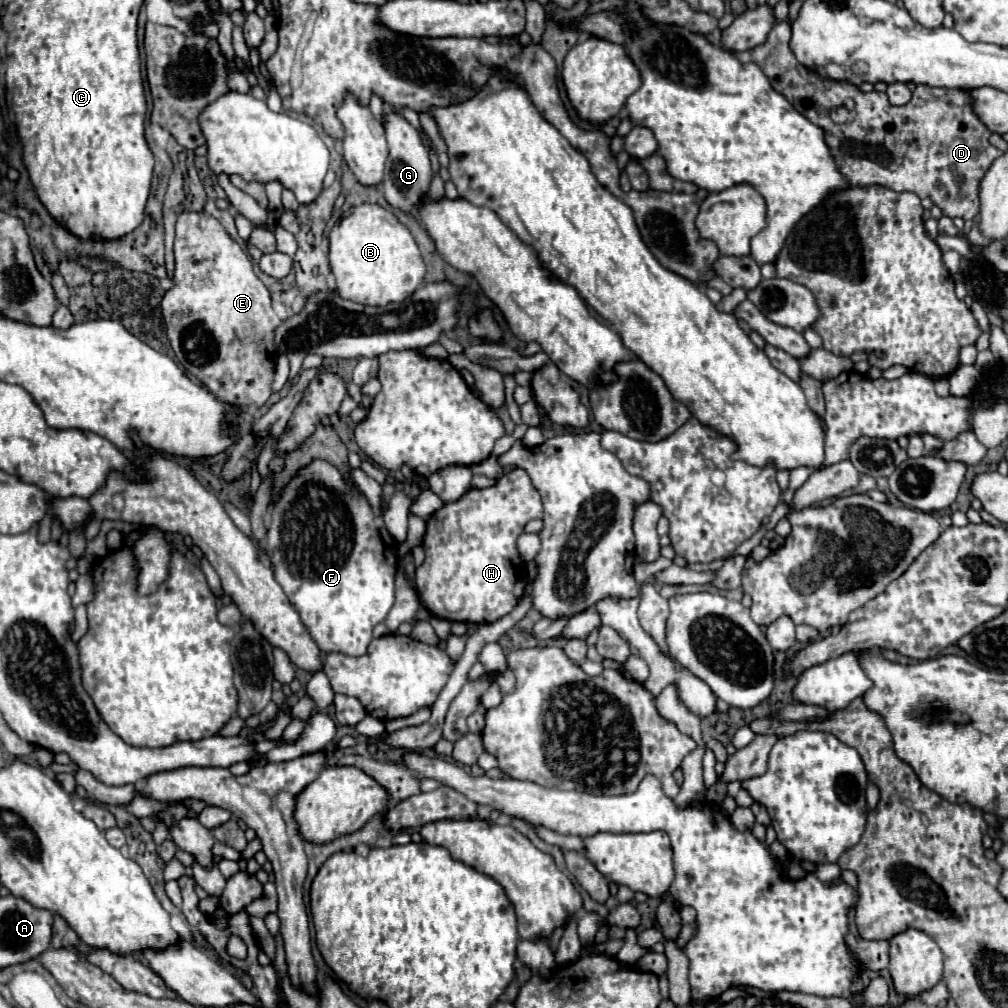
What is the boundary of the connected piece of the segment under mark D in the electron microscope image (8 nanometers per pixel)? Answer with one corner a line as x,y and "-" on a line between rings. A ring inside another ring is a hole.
776,24
766,42
736,56
740,62
754,62
768,76
772,88
780,92
800,114
808,116
812,124
824,128
826,144
844,176
854,186
872,186
880,184
894,192
916,192
920,198
930,198
944,216
974,220
978,216
978,186
984,178
984,172
990,168
992,160
996,160
1002,152
990,144
992,132
986,124
976,116
972,108
972,96
966,90
954,88
932,88
932,86
916,86
912,100
904,106
890,106
888,96
884,92
860,92
854,84
848,82
832,82
810,68
804,68
792,54
788,46
790,24
-
866,162
876,162
884,170
860,170
868,168

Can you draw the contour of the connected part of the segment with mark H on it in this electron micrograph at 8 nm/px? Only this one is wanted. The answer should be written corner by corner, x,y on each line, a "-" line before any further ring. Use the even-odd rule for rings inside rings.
514,468
510,472
506,472
494,486
490,488
472,488
468,490
462,498
458,498
456,502
448,502
444,504
440,510
436,510
428,522
426,522
426,534
424,534
424,540
422,540
422,548
424,548
424,562
422,566
418,566
416,570
416,594
420,598
420,604
432,614
432,616
438,616
438,618
444,618
444,620
450,620
450,622
466,622
466,624
490,624
490,622
496,622
500,620
502,616
506,616
516,604
518,600
522,598
524,594
524,586
526,586
526,580
528,580
528,574
524,570
524,562
516,550
516,538
524,532
524,526
528,520
534,520
534,518
540,518
542,516
542,500
540,500
540,494
536,492
532,480
528,478
528,474
522,470
522,468

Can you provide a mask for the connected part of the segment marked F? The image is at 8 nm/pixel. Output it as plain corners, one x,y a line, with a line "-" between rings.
312,460
284,488
272,506
272,526
266,534
266,552
274,566
274,578
300,614
302,624
322,652
362,656
372,640
372,628
384,622
394,604
394,574
398,542
384,528
382,516
374,516
364,494
348,484
344,474
324,460

